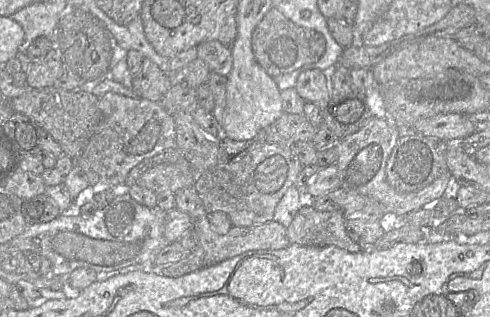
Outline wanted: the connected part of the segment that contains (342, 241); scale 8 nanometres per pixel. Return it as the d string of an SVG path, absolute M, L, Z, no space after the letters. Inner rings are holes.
M305 201L287 228L290 243L301 246L336 246L348 252L364 250L347 233L346 220L337 212L318 211Z

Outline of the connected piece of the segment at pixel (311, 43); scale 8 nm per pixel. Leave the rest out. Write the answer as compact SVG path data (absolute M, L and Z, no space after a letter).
M272 7L253 31L252 50L260 66L276 78L319 61L326 51L326 40L321 33L296 25Z

